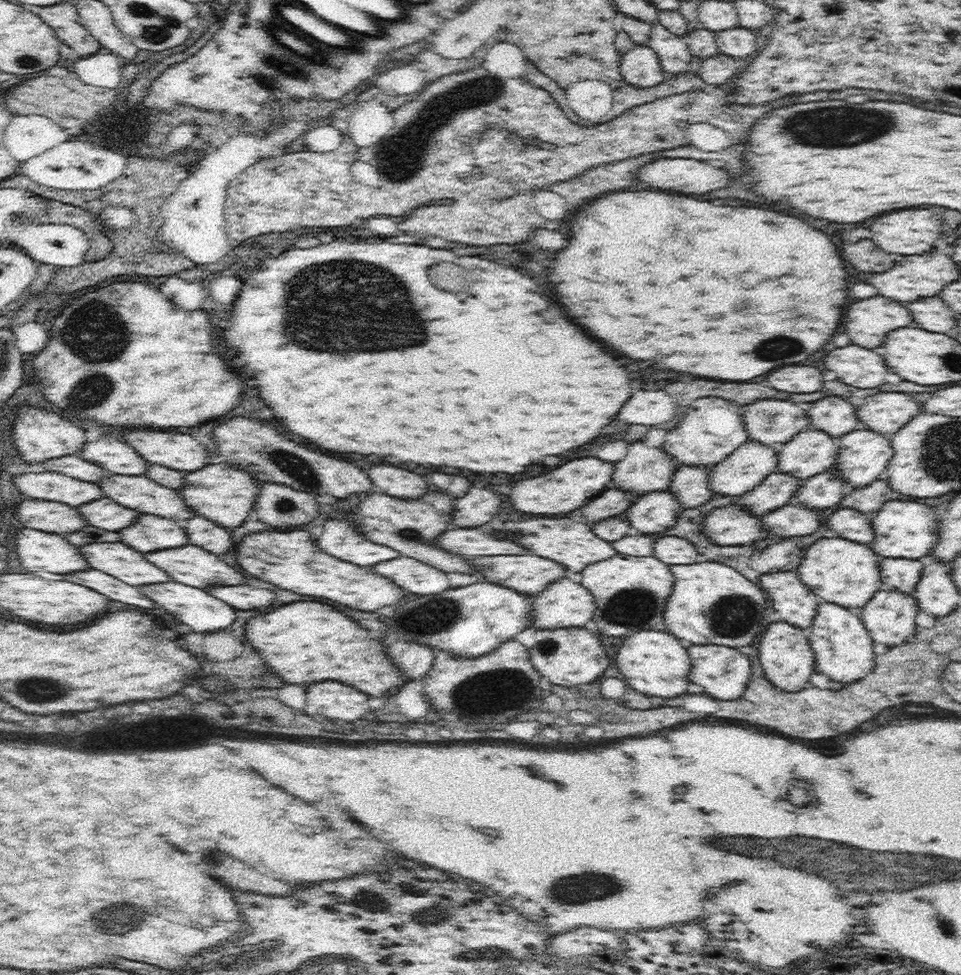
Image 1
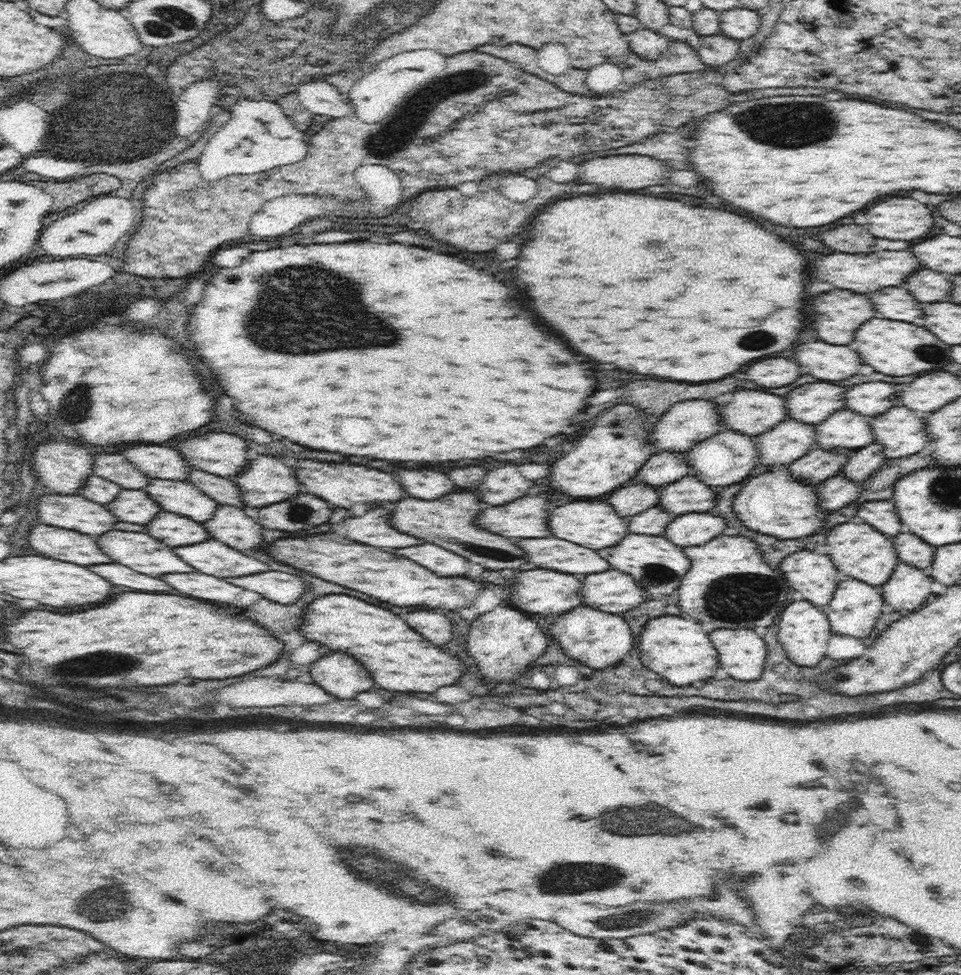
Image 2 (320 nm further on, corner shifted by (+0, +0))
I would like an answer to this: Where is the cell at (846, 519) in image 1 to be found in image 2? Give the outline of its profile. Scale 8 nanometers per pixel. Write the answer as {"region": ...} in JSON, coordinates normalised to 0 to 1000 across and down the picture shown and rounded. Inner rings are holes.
{"region":[[[902,514],[896,516],[892,528],[923,551],[932,550],[941,544],[931,518],[925,514]]]}

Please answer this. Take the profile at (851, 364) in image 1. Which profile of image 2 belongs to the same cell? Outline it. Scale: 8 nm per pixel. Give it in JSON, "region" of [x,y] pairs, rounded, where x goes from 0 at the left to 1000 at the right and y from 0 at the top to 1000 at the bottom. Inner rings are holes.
{"region":[[[855,349],[835,353],[826,359],[830,373],[841,375],[841,382],[853,391],[870,393],[892,384],[896,373],[893,361],[884,355],[860,353]]]}

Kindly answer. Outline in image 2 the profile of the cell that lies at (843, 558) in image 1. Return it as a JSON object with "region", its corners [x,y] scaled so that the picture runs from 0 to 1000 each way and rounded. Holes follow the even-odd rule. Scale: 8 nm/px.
{"region":[[[901,534],[897,536],[878,535],[860,546],[858,556],[864,560],[863,568],[870,583],[878,586],[905,601],[916,602],[928,591],[934,578],[934,567],[920,547]]]}

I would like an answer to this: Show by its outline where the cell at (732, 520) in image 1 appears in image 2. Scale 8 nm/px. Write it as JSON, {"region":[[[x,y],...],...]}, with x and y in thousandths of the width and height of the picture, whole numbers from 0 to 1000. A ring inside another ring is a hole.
{"region":[[[805,480],[802,483],[797,483],[794,486],[775,492],[775,495],[770,497],[769,504],[762,513],[762,521],[774,539],[793,548],[806,550],[809,553],[814,554],[843,550],[843,548],[853,546],[851,542],[857,539],[857,533],[861,533],[862,529],[866,526],[853,520],[851,504],[849,504],[850,498],[828,493],[824,489],[824,485],[822,485],[822,481],[810,483]]]}

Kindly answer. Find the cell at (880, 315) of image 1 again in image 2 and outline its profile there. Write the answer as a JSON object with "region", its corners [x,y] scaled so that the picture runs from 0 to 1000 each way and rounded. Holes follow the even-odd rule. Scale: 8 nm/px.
{"region":[[[866,297],[855,304],[843,306],[843,318],[847,320],[847,338],[851,347],[862,353],[887,353],[893,334],[909,324],[909,312],[891,299]]]}

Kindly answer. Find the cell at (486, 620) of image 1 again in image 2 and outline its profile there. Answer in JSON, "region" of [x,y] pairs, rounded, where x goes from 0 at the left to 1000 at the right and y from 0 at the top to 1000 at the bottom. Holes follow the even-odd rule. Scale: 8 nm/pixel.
{"region":[[[558,582],[557,584],[541,586],[534,593],[534,596],[528,601],[532,605],[532,610],[525,617],[552,631],[574,632],[606,621],[607,613],[601,608],[608,599],[605,591]]]}

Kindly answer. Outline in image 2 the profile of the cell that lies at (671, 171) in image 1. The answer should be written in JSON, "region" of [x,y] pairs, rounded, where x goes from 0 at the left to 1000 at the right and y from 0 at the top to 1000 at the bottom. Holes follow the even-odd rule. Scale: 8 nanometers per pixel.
{"region":[[[646,158],[634,161],[615,162],[600,169],[599,185],[604,189],[616,189],[624,193],[648,193],[649,195],[664,195],[681,189],[691,189],[695,178],[695,170],[677,160],[670,158]]]}

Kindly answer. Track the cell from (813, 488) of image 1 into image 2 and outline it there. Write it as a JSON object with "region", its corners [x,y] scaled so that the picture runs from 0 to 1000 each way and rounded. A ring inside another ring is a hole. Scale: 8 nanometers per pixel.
{"region":[[[909,453],[893,463],[882,465],[874,485],[878,485],[889,496],[899,496],[905,487],[923,473],[919,462],[916,455]]]}

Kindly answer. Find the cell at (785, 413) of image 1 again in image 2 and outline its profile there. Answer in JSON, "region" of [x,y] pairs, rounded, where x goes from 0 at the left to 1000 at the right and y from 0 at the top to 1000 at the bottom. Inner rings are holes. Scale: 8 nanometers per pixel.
{"region":[[[862,391],[837,394],[816,402],[819,429],[850,436],[867,423],[880,418],[880,400]]]}

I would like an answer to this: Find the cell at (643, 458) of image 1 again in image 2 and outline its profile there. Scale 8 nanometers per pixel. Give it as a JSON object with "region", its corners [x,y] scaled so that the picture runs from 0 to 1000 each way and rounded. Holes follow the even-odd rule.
{"region":[[[739,409],[710,410],[700,414],[680,436],[676,443],[676,452],[681,454],[684,464],[695,462],[714,466],[718,459],[726,453],[735,451],[749,443],[749,424],[745,419],[745,413]]]}

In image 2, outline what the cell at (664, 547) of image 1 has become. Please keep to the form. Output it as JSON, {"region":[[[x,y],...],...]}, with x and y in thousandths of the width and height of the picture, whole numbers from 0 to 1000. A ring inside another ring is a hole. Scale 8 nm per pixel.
{"region":[[[715,525],[699,531],[690,548],[710,562],[733,559],[755,542],[755,534],[749,528],[737,525]]]}

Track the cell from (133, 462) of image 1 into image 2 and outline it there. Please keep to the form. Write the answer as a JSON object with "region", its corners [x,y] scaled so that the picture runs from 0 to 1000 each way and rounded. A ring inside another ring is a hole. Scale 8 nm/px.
{"region":[[[135,457],[129,468],[156,490],[191,492],[196,490],[196,474],[177,457]]]}

